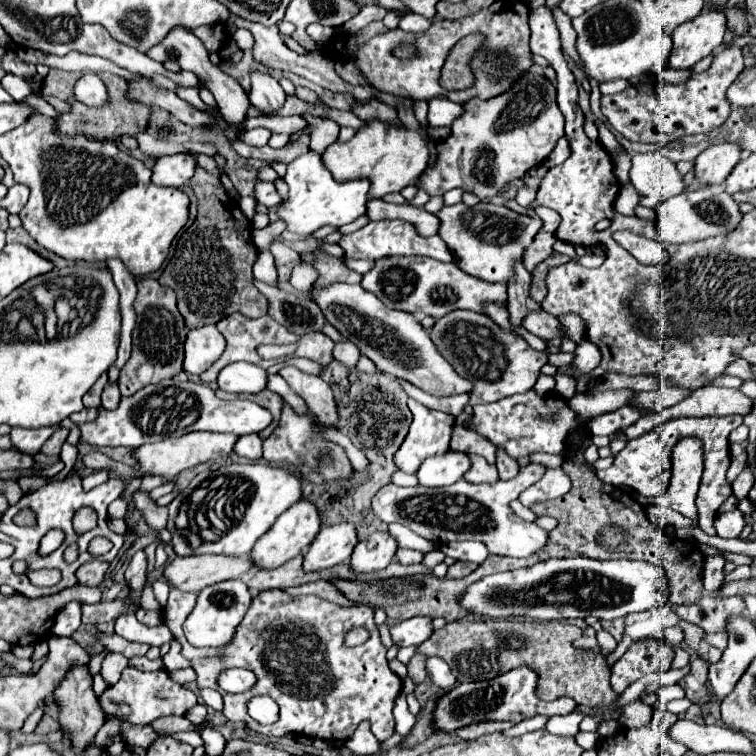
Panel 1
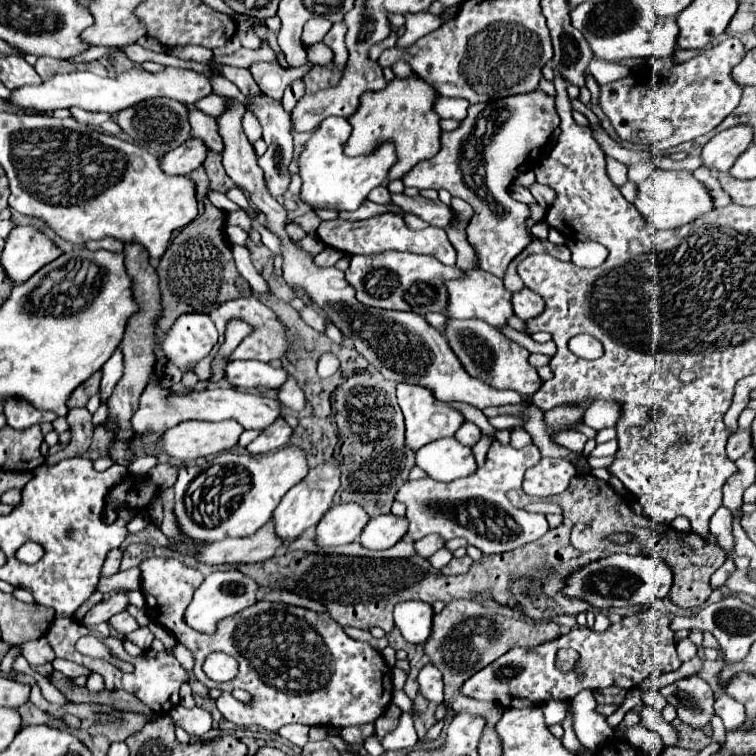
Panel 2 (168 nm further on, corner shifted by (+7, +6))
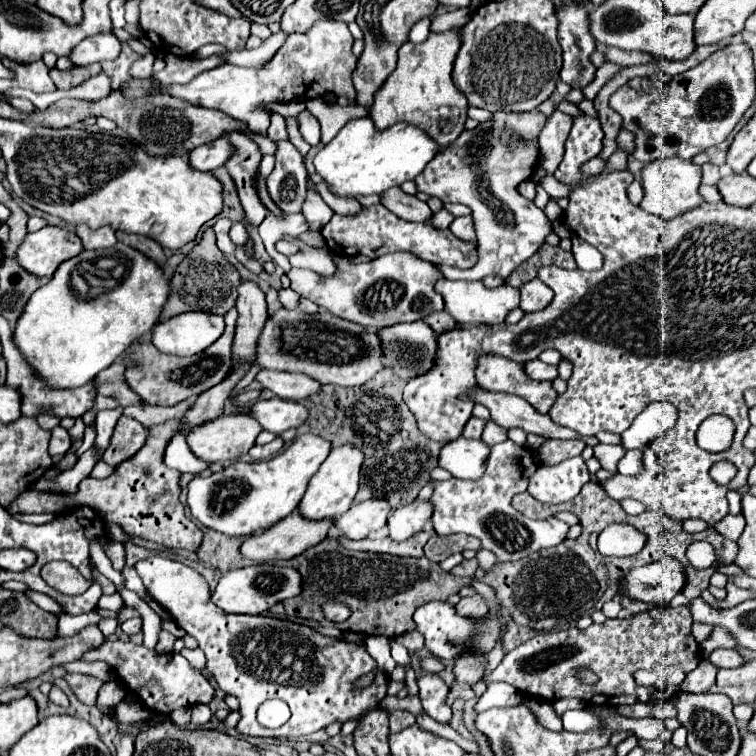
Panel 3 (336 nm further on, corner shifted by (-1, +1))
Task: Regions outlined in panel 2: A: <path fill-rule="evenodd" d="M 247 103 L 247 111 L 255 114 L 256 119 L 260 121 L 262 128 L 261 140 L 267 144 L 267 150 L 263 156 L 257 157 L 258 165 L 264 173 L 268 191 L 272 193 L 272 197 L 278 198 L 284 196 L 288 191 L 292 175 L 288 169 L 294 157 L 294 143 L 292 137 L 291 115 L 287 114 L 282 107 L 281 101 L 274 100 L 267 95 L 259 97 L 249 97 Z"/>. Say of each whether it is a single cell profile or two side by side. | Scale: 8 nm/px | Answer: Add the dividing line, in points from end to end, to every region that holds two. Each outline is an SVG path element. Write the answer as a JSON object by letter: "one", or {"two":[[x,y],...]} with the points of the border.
{"A":"one"}

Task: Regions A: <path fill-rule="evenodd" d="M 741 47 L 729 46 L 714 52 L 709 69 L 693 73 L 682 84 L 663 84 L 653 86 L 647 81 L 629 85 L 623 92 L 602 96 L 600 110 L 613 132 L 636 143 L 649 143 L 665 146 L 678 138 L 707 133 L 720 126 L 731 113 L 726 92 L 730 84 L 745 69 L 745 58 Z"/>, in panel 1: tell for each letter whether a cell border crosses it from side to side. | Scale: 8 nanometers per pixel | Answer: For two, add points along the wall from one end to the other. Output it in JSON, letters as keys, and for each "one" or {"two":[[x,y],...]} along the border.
{"A":"one"}

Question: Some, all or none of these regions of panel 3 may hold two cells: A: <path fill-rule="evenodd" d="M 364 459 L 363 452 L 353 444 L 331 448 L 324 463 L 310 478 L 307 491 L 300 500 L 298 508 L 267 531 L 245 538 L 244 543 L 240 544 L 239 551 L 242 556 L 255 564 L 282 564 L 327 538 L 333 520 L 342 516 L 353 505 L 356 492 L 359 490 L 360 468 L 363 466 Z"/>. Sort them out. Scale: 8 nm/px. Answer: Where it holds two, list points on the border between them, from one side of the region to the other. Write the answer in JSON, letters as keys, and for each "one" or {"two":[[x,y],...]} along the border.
{"A":{"two":[[298,508],[297,510],[310,520],[332,520]]}}

